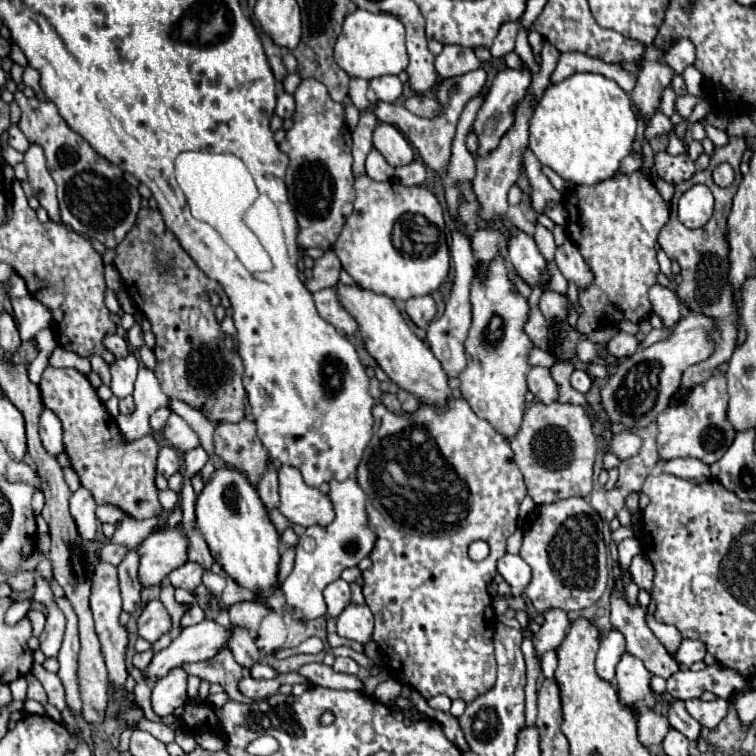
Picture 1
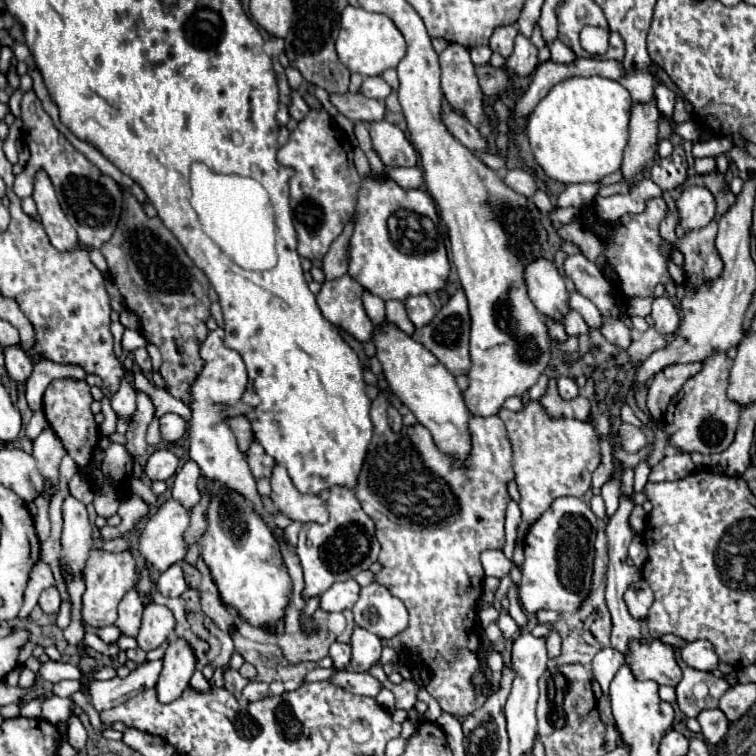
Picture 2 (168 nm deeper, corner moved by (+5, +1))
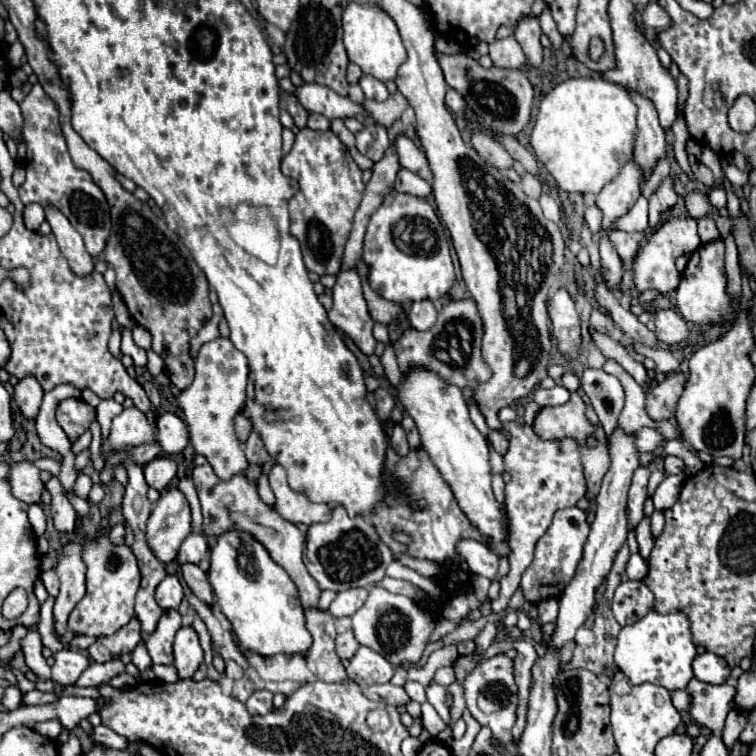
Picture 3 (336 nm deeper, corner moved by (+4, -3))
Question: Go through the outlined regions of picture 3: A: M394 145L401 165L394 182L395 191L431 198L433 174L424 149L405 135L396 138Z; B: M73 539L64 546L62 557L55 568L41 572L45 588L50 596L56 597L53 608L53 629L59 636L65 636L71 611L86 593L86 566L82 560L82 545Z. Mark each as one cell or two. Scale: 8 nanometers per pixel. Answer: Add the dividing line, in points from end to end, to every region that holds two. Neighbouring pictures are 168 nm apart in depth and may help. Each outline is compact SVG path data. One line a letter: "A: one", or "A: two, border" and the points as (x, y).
A: two, border (401, 167), (414, 171), (431, 183)
B: two, border (54, 568), (59, 580), (59, 589), (56, 597)

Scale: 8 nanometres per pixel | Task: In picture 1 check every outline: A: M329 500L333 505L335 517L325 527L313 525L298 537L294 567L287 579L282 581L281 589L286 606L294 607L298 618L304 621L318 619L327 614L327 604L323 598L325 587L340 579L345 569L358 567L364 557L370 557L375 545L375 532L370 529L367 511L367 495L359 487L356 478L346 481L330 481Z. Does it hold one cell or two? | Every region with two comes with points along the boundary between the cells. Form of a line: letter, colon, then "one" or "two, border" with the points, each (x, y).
A: one

